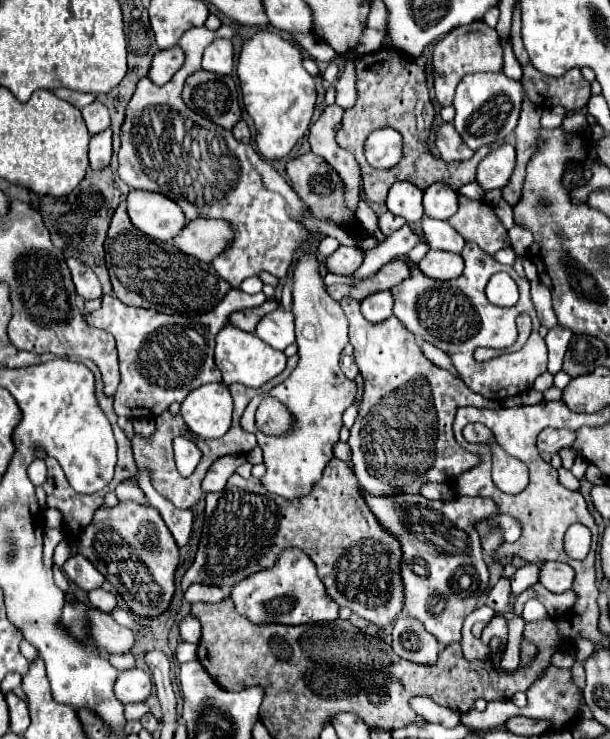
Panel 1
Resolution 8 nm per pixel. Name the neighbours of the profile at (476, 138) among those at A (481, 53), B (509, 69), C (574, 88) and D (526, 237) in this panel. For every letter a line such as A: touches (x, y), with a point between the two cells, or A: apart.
A: touches (471, 73)
B: touches (509, 76)
C: touches (523, 87)
D: apart

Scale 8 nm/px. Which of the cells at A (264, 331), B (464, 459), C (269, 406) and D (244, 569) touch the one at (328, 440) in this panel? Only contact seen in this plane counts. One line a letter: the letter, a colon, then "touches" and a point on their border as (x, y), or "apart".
A: touches (293, 326)
B: touches (347, 320)
C: touches (286, 406)
D: touches (298, 497)

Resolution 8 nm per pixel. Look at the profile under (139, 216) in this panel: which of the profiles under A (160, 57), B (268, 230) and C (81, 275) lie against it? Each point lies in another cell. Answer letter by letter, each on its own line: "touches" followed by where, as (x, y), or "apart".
A: apart
B: touches (166, 196)
C: apart

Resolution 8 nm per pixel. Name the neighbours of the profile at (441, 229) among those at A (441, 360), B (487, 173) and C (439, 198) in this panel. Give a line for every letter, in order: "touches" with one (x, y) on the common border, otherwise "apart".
A: apart
B: apart
C: touches (435, 218)

